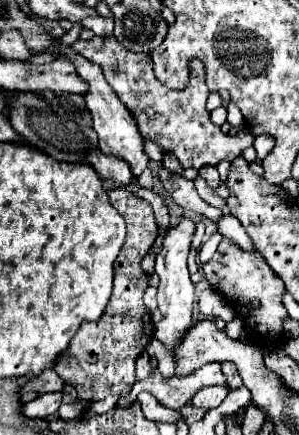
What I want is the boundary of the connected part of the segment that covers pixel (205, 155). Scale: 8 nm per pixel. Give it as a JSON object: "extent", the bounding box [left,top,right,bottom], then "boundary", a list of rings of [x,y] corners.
{"extent":[73,37,255,169],"boundary":[[[93,37],[89,41],[77,39],[73,49],[97,63],[103,69],[107,83],[113,87],[117,97],[127,105],[139,123],[139,129],[145,137],[153,139],[163,151],[173,153],[183,167],[201,169],[201,165],[217,165],[221,159],[233,161],[241,151],[253,145],[255,135],[251,131],[239,131],[239,135],[227,135],[215,127],[209,119],[205,107],[209,89],[205,85],[205,73],[201,61],[191,61],[191,81],[185,89],[173,91],[167,89],[153,73],[153,61],[147,53],[133,53],[123,49],[119,41],[111,37]]]}

